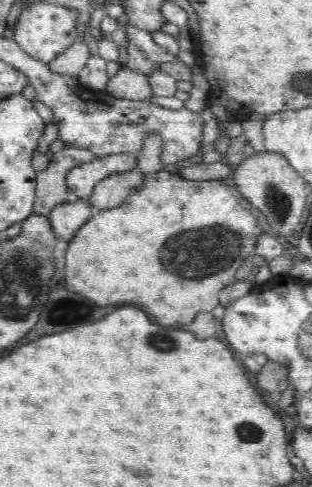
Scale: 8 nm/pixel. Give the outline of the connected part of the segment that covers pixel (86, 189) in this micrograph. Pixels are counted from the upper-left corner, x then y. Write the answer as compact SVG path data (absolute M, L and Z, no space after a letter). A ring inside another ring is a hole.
M134 153L111 154L96 157L90 162L68 171L66 182L71 191L80 199L92 194L94 187L107 176L136 170L137 156Z

